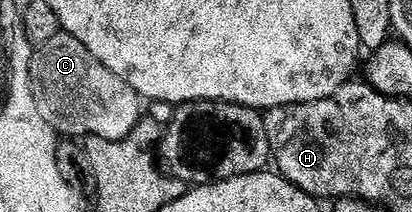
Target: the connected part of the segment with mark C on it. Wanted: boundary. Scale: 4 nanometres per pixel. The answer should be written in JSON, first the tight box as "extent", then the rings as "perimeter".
{"extent":[30,33,144,141],"perimeter":[[[59,33],[52,41],[44,41],[30,56],[30,84],[36,97],[36,105],[40,109],[40,117],[48,121],[48,125],[62,137],[104,137],[108,141],[120,141],[136,129],[136,125],[144,118],[144,100],[133,91],[127,83],[120,81],[108,65],[100,65],[76,37]]]}

